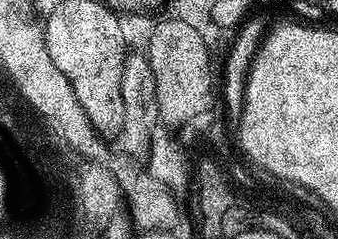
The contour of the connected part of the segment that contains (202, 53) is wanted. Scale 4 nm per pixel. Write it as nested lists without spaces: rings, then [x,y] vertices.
[[[175,19],[167,20],[158,21],[155,24],[150,39],[144,45],[144,53],[149,58],[156,79],[156,103],[159,104],[159,113],[165,113],[166,121],[173,122],[186,120],[186,117],[193,116],[194,113],[205,118],[211,102],[216,98],[216,75],[215,73],[213,75],[210,67],[212,54],[205,47],[204,41],[197,30],[198,27],[190,26],[188,23]]]

